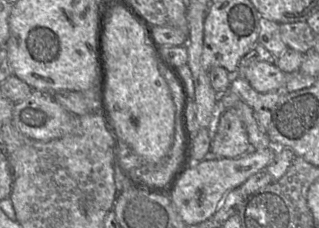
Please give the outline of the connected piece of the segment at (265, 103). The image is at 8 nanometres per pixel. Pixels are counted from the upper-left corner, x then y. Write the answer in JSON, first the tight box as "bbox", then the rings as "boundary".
{"bbox":[229,76,286,133],"boundary":[[[233,76],[229,90],[238,95],[253,110],[260,129],[265,133],[276,104],[286,92],[283,88],[279,91],[259,93],[240,76]]]}

